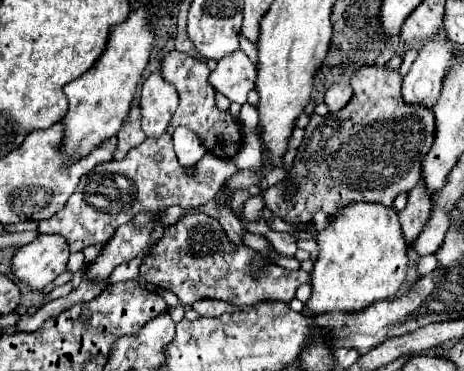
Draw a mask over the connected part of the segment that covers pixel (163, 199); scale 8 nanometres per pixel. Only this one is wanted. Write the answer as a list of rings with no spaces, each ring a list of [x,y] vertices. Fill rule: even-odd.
[[[165,132],[161,138],[147,138],[137,148],[129,150],[123,160],[99,164],[89,174],[85,174],[77,190],[67,200],[65,208],[53,218],[39,222],[39,232],[59,234],[69,242],[71,252],[79,252],[85,246],[103,244],[121,224],[125,224],[139,212],[161,214],[173,204],[183,208],[205,204],[217,194],[221,184],[225,184],[235,172],[239,172],[239,168],[233,160],[223,160],[207,152],[199,160],[197,172],[201,174],[187,176],[183,172],[173,152],[171,134]]]

